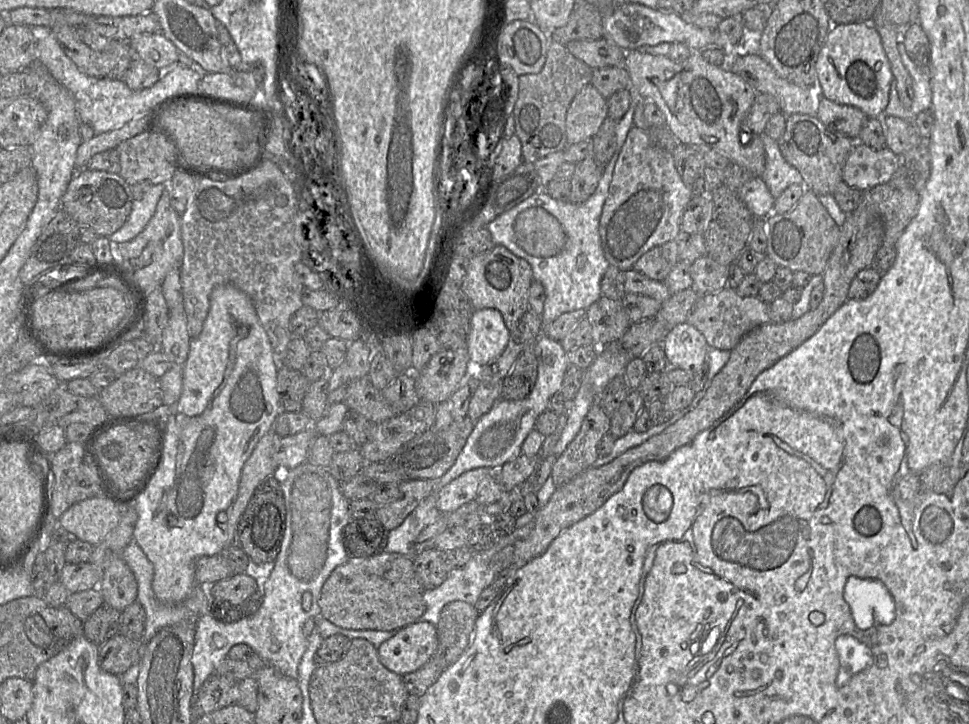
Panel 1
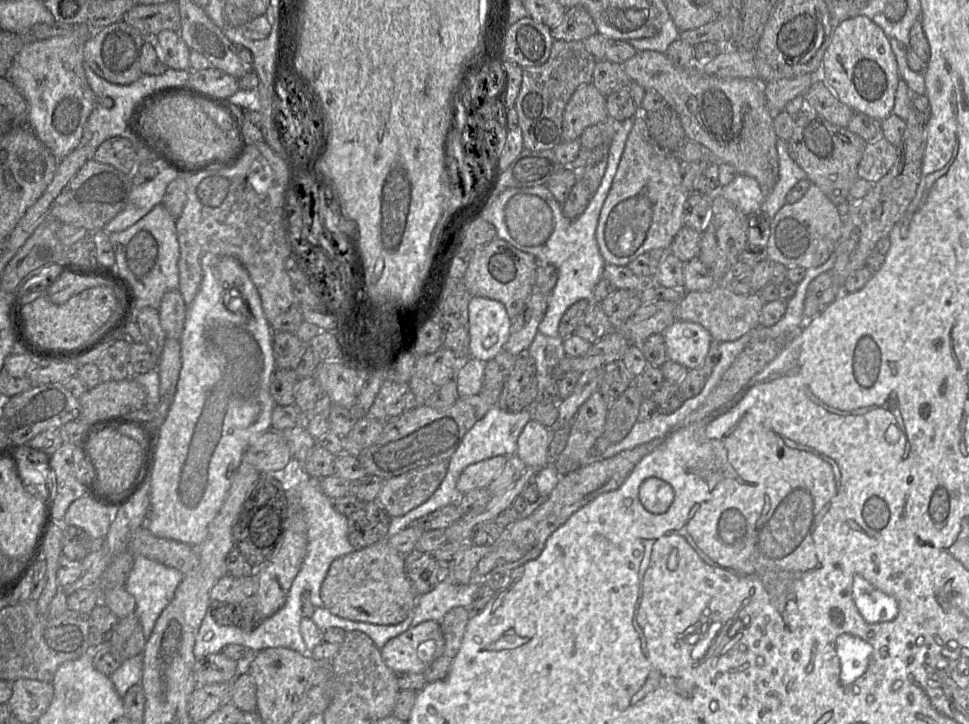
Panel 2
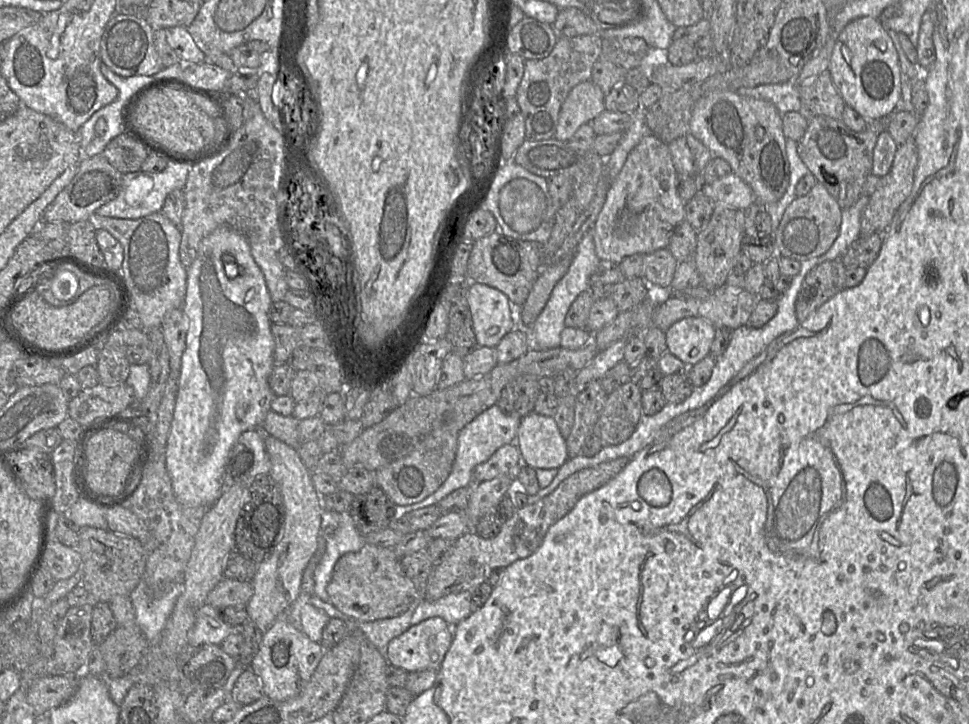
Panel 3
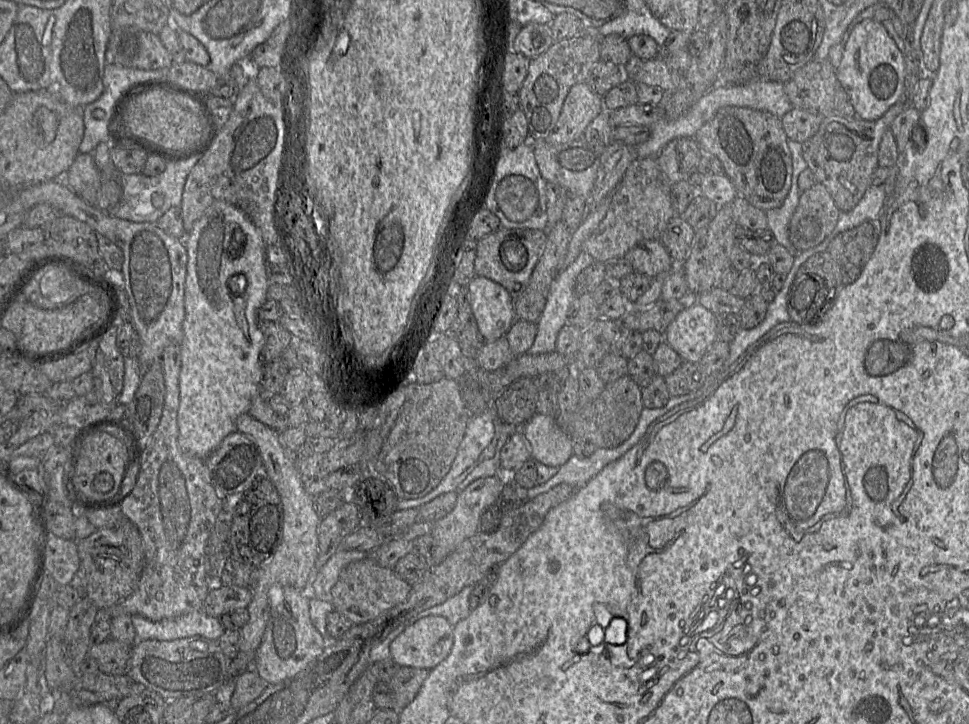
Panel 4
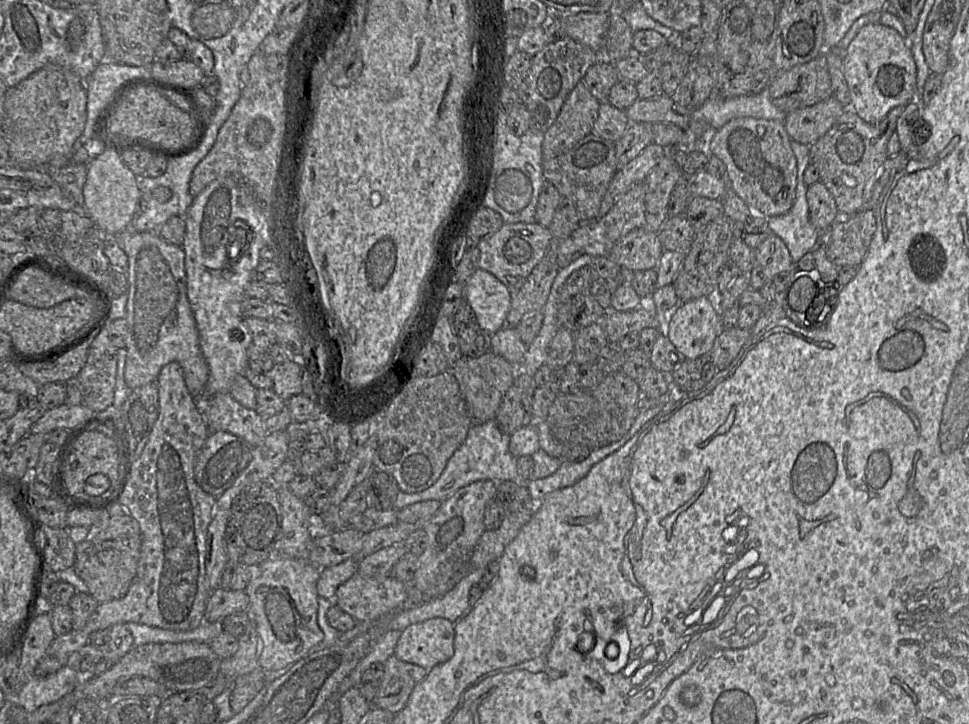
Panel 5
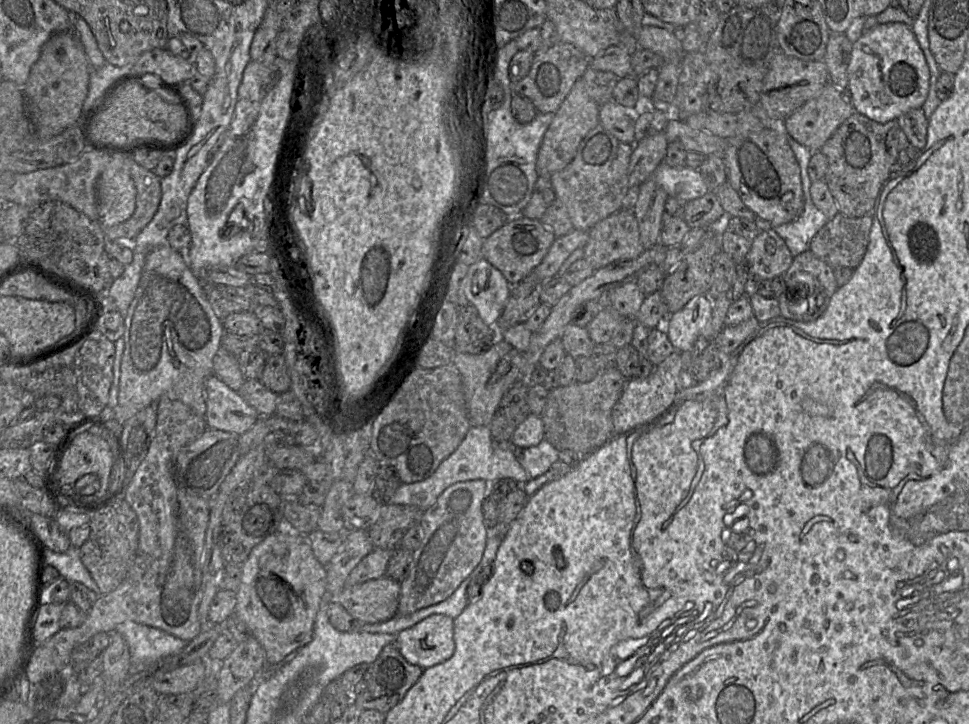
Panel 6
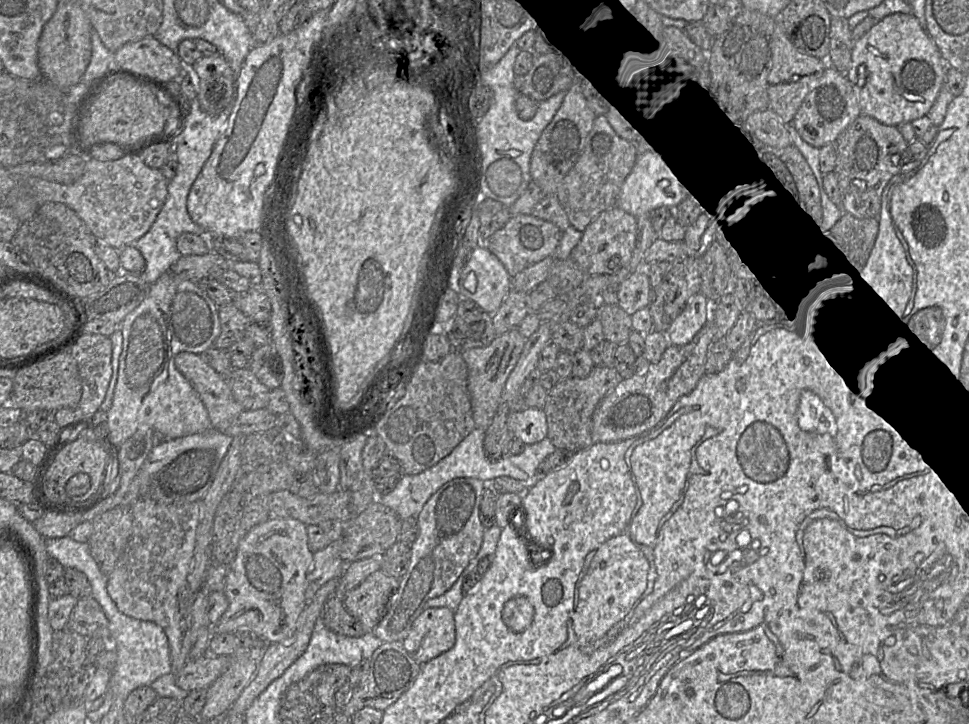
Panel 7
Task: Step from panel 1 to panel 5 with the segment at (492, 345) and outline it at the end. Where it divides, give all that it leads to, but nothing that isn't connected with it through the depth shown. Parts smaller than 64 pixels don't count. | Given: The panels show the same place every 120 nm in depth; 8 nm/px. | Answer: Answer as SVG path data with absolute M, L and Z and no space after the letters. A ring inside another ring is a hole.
M478 268L464 284L464 296L483 330L494 334L506 326L512 293L494 275Z

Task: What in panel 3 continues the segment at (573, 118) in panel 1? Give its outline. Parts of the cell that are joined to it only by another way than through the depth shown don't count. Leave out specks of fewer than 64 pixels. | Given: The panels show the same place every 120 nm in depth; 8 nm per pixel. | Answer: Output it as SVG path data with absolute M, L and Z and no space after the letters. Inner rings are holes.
M590 80L575 86L561 106L554 138L560 141L570 140L582 125L590 123L604 112L605 95Z

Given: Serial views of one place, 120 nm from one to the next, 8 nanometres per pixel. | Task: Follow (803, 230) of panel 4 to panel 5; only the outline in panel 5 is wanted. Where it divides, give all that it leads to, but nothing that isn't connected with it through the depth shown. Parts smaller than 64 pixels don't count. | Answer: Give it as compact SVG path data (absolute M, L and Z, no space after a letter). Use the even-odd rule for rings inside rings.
M817 181L807 187L809 220L817 229L829 228L838 214L835 200L826 186Z

